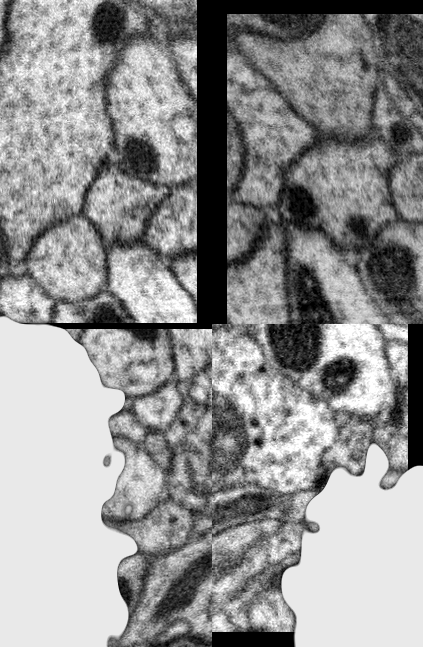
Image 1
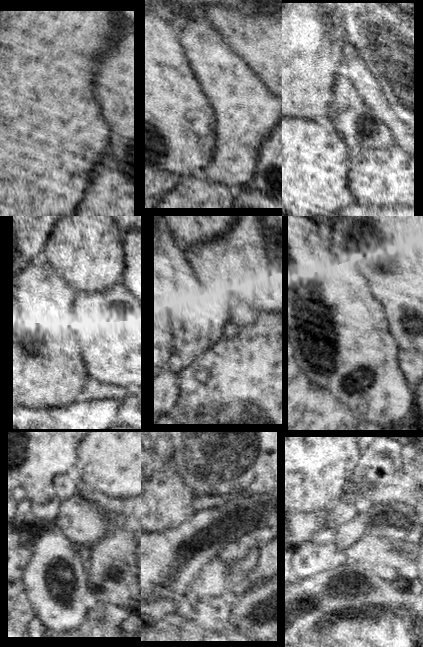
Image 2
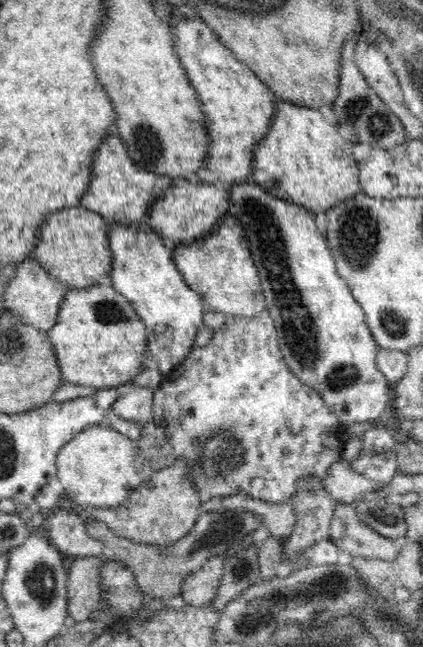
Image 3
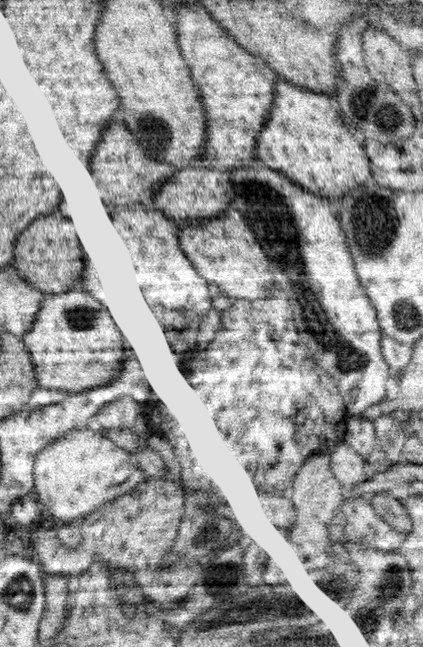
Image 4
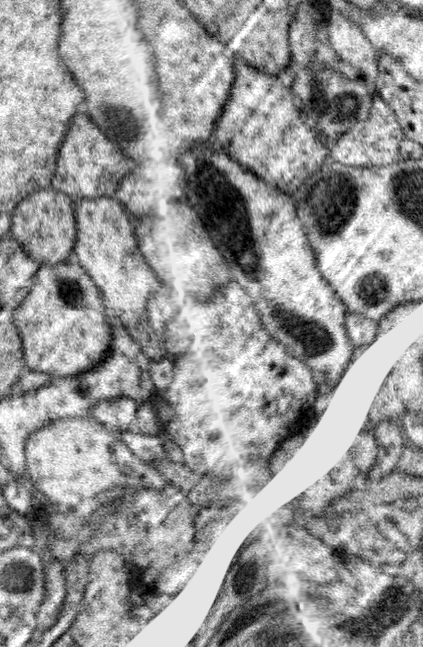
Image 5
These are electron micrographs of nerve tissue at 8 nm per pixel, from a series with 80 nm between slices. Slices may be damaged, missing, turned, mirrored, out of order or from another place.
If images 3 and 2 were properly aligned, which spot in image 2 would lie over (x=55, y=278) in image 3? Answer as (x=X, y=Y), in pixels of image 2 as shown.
(x=61, y=276)

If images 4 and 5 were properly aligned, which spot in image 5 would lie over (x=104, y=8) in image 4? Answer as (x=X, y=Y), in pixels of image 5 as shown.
(x=80, y=10)

